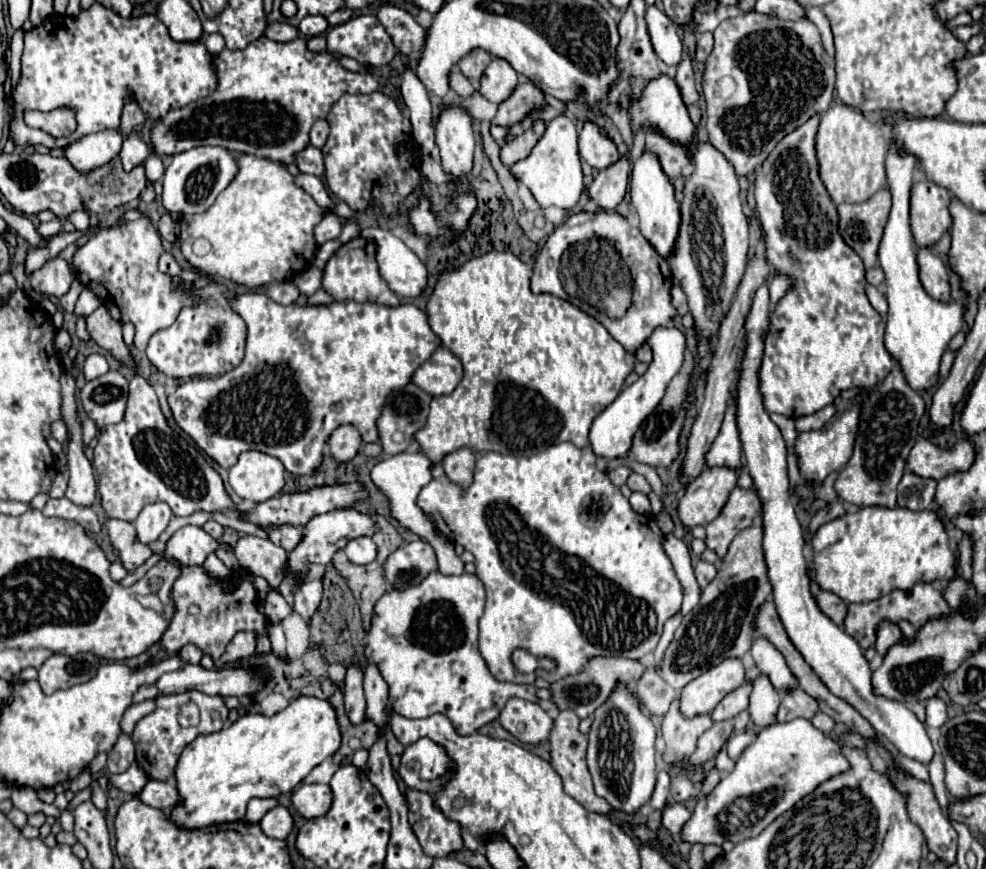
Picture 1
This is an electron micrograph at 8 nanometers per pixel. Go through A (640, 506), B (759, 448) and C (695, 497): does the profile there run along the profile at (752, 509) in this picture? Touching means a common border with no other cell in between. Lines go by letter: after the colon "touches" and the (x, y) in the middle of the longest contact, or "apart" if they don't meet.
A: apart
B: touches (759, 501)
C: touches (721, 507)

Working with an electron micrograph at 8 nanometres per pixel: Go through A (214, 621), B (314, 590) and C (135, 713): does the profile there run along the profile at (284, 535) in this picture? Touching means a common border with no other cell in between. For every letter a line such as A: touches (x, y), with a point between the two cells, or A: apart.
A: apart
B: apart
C: apart

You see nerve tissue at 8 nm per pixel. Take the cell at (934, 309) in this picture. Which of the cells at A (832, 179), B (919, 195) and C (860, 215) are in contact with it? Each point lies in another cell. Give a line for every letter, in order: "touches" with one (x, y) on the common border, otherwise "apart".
A: touches (884, 163)
B: touches (909, 216)
C: touches (885, 224)

